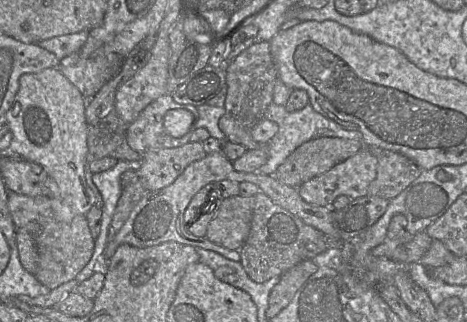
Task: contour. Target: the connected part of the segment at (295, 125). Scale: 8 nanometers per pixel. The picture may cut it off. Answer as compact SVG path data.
M277 78L273 91L273 102L270 103L266 109L264 118L277 123L278 132L266 144L268 149L268 159L258 171L262 174L273 175L277 168L297 147L312 139L320 137L338 137L362 141L362 134L360 132L348 130L333 120L324 117L320 113L316 112L310 104L295 112L287 111L284 105L286 104L293 90L294 89L288 87L279 78Z

